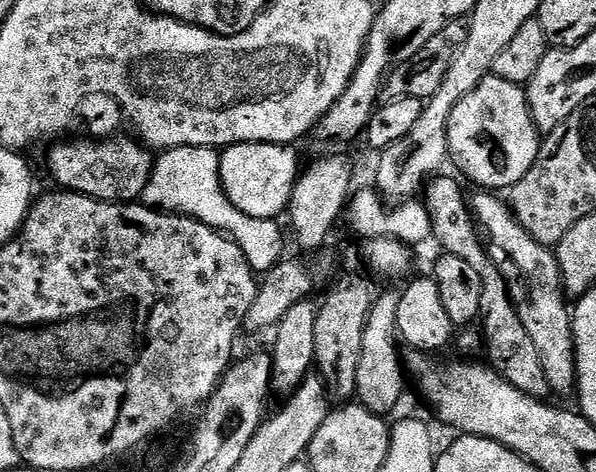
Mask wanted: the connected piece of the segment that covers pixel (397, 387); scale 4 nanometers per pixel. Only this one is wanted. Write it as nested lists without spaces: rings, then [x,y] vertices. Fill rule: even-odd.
[[[385,291],[376,296],[373,308],[369,311],[369,320],[363,329],[361,348],[359,349],[359,369],[355,373],[357,386],[356,402],[375,415],[388,416],[388,411],[397,407],[401,394],[405,391],[407,375],[403,370],[403,361],[397,353],[395,332],[397,329],[397,310],[401,291]],[[394,339],[394,341],[393,341]],[[401,359],[401,361],[400,361]]]

